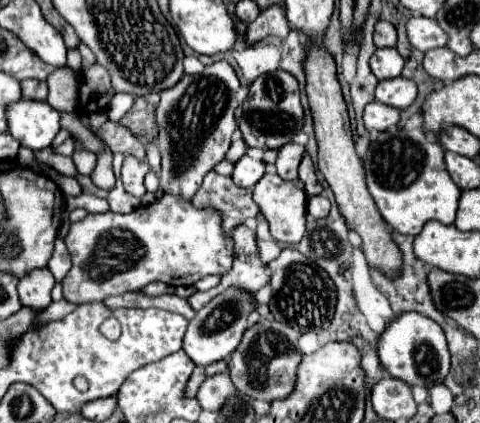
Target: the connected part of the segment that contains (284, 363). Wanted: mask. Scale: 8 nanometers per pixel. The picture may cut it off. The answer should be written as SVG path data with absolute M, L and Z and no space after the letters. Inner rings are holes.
M262 321L250 327L244 333L238 349L228 359L230 377L236 389L248 395L250 399L258 399L266 403L288 397L294 391L296 371L302 361L302 353L298 349L298 337L300 331L294 331L292 327L278 321Z

